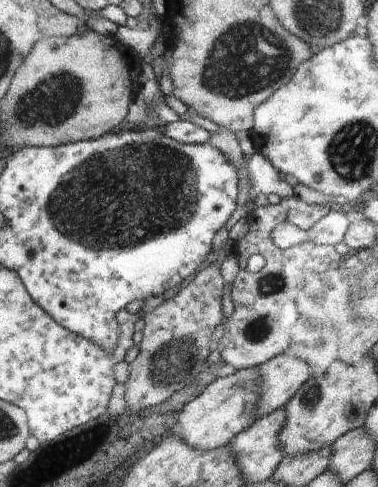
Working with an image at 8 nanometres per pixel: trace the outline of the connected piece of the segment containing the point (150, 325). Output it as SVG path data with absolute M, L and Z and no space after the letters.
M218 261L204 266L180 287L179 292L170 299L143 314L143 339L135 360L129 362L129 377L125 384L125 401L127 410L138 412L149 405L159 405L167 401L177 387L183 389L193 382L193 367L195 375L207 369L207 357L211 353L211 333L221 323L221 295L225 289L221 265Z

